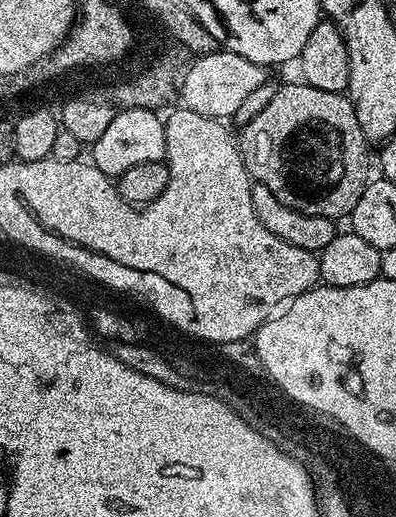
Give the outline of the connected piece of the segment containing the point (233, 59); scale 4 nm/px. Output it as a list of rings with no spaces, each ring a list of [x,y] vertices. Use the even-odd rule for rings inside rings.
[[[215,50],[199,55],[186,68],[180,83],[181,107],[196,114],[215,118],[233,118],[236,110],[260,86],[268,83],[267,65],[257,64],[235,52]],[[195,60],[198,60],[195,62]]]

